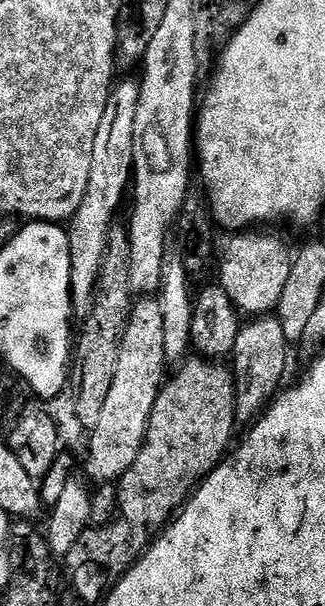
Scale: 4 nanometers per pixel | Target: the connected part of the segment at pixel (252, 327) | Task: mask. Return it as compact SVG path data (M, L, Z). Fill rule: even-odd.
M275 314L249 318L241 326L230 356L232 376L236 382L237 412L244 414L245 411L255 416L265 410L269 400L280 394L285 386L284 374L288 371L288 350L290 344L282 330L282 321L278 321Z

